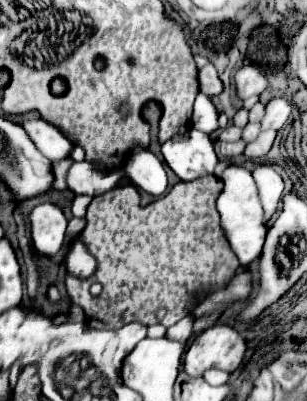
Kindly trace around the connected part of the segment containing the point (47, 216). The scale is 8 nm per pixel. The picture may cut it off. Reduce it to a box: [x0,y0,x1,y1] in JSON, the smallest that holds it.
[31,204,67,258]

